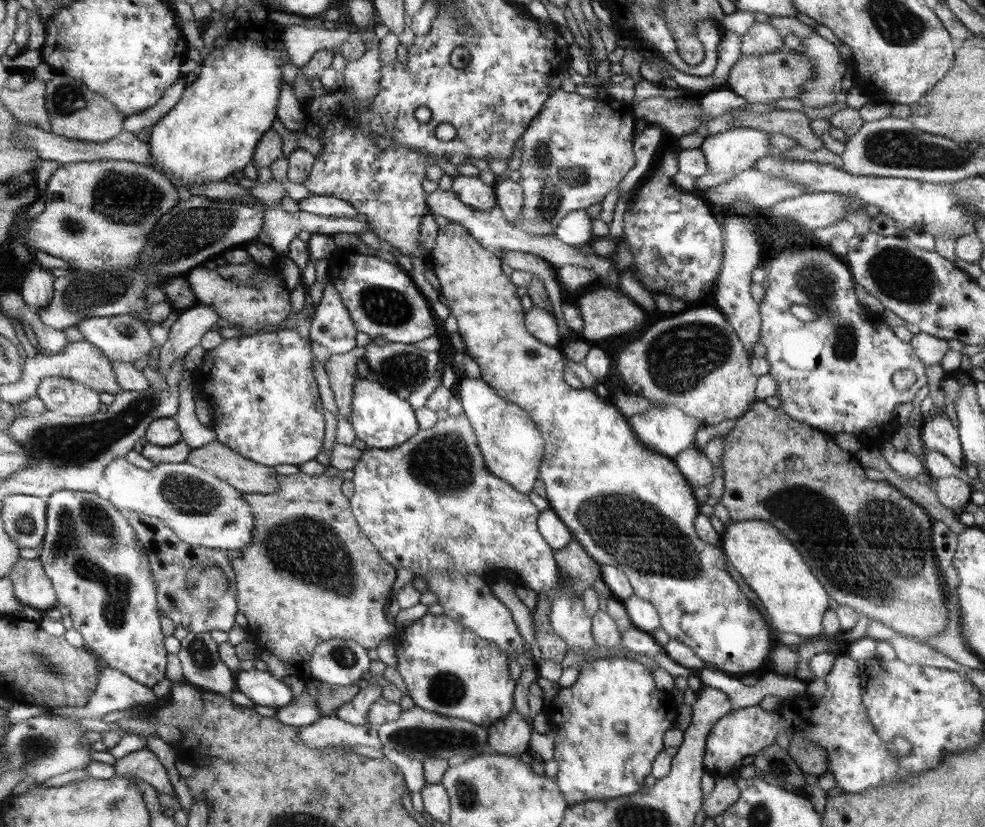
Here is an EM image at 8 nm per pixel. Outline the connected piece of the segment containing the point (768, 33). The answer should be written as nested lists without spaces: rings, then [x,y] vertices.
[[[755,22],[742,40],[742,55],[770,54],[785,46],[778,30],[769,22]]]

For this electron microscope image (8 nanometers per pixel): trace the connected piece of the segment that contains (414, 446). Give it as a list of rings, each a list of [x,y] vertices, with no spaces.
[[[463,411],[459,415],[450,415],[444,420],[437,422],[428,430],[419,430],[418,434],[407,440],[407,443],[400,447],[392,449],[368,449],[366,448],[360,457],[360,461],[354,467],[354,495],[352,496],[352,509],[355,512],[356,521],[363,533],[367,534],[368,540],[372,541],[379,552],[389,560],[397,569],[406,568],[414,573],[424,574],[425,572],[460,572],[468,574],[477,574],[478,576],[487,576],[504,572],[512,580],[522,580],[524,587],[533,589],[534,592],[546,592],[548,600],[552,601],[550,624],[567,644],[567,648],[574,648],[579,653],[581,650],[588,650],[597,646],[592,638],[592,617],[584,611],[582,596],[576,593],[566,593],[566,587],[558,579],[558,567],[554,558],[555,549],[551,547],[539,532],[538,518],[541,514],[537,511],[535,504],[529,500],[526,493],[520,493],[515,490],[508,482],[498,478],[494,473],[489,472],[484,463],[482,450],[478,447],[477,436],[473,431],[471,421]]]

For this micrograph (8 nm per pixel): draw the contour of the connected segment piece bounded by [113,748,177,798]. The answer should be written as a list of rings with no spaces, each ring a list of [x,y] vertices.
[[[147,748],[131,752],[124,758],[116,759],[113,764],[119,777],[137,776],[144,782],[151,784],[159,792],[176,797],[174,789],[169,781],[167,770],[161,765],[156,754]]]

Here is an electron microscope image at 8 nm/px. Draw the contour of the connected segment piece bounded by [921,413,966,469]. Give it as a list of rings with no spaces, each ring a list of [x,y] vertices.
[[[945,413],[922,421],[921,439],[925,450],[942,452],[956,467],[966,467],[958,429]]]

